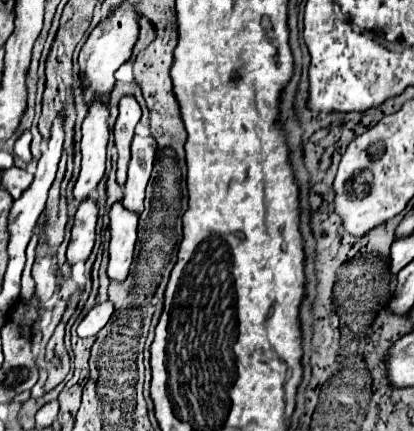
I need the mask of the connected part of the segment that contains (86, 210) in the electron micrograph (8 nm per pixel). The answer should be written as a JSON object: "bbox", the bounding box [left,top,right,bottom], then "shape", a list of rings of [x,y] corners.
{"bbox":[68,196,98,264],"shape":[[[90,196],[82,200],[82,204],[76,210],[74,226],[72,226],[72,238],[68,244],[68,262],[74,264],[78,260],[88,260],[94,240],[96,240],[96,222],[98,222],[98,204]]]}

